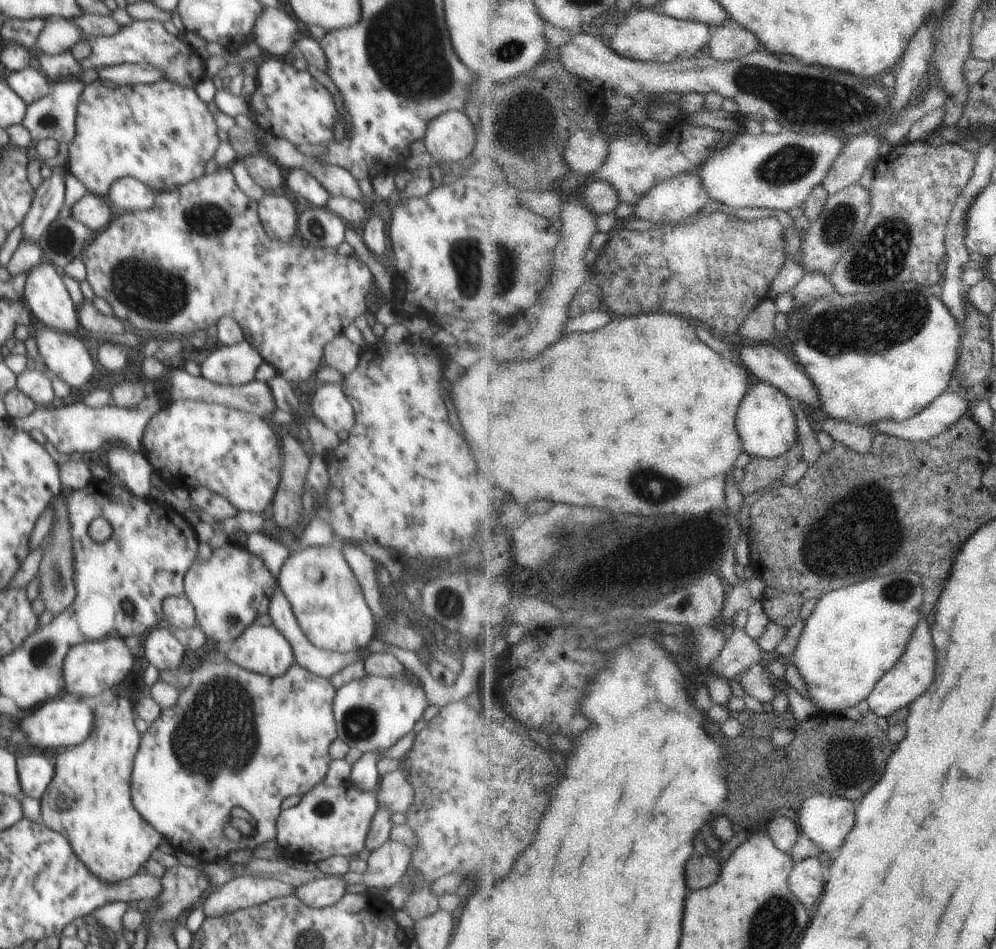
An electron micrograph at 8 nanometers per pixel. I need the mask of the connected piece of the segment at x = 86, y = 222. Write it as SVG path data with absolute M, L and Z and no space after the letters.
M87 193L70 206L70 218L78 220L92 232L94 230L98 232L103 231L109 225L112 210L108 206L107 198Z

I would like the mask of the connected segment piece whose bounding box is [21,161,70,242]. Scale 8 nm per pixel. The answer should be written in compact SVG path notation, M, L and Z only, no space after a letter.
M68 161L62 166L54 166L52 176L44 179L35 190L34 200L21 222L26 240L39 242L40 236L59 217L65 199L64 178L70 174L68 166Z

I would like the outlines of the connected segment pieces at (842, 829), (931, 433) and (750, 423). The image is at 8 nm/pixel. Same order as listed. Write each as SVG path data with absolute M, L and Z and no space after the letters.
M824 794L808 800L799 814L801 832L832 854L840 850L856 826L856 802Z
M948 388L936 400L932 400L930 406L926 406L926 412L918 414L916 418L906 422L884 420L882 424L873 427L891 437L926 442L944 434L953 424L960 422L968 408L970 404L964 400L964 394Z
M760 381L752 386L749 395L744 399L741 412L738 415L738 428L742 440L745 440L745 450L753 457L778 458L790 452L797 444L798 416L793 397L788 396L777 385L768 381Z

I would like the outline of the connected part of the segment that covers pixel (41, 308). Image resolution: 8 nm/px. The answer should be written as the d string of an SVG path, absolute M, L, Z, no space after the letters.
M46 260L38 266L32 266L28 270L26 286L24 286L25 306L42 322L46 327L55 331L81 335L81 326L78 322L78 307L74 306L72 297L62 280L62 275L58 274L56 267Z

